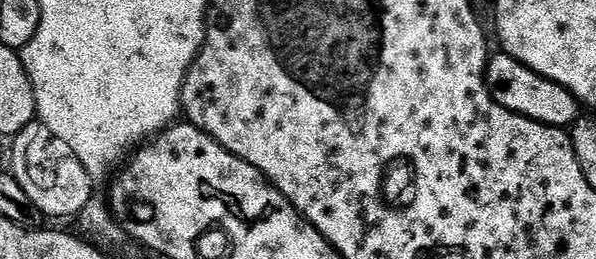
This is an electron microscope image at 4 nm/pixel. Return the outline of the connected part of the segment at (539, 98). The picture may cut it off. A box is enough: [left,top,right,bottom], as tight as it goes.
[486,53,580,128]

